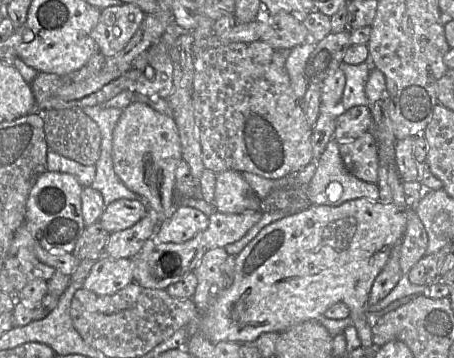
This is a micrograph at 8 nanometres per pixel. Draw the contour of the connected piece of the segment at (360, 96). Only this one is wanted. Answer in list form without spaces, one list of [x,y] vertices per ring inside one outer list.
[[[369,60],[357,65],[342,63],[345,87],[341,98],[341,108],[348,110],[354,106],[368,106],[365,85],[371,71]]]

